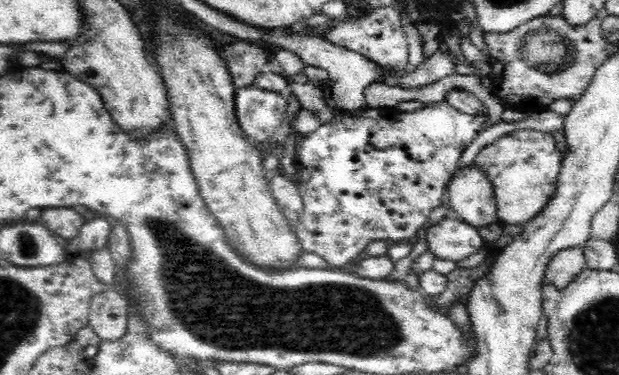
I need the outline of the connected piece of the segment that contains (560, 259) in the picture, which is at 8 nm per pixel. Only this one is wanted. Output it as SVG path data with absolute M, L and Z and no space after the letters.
M574 246L556 252L556 256L546 266L545 280L556 285L559 289L566 288L572 278L586 269L587 262L584 256L584 246Z

